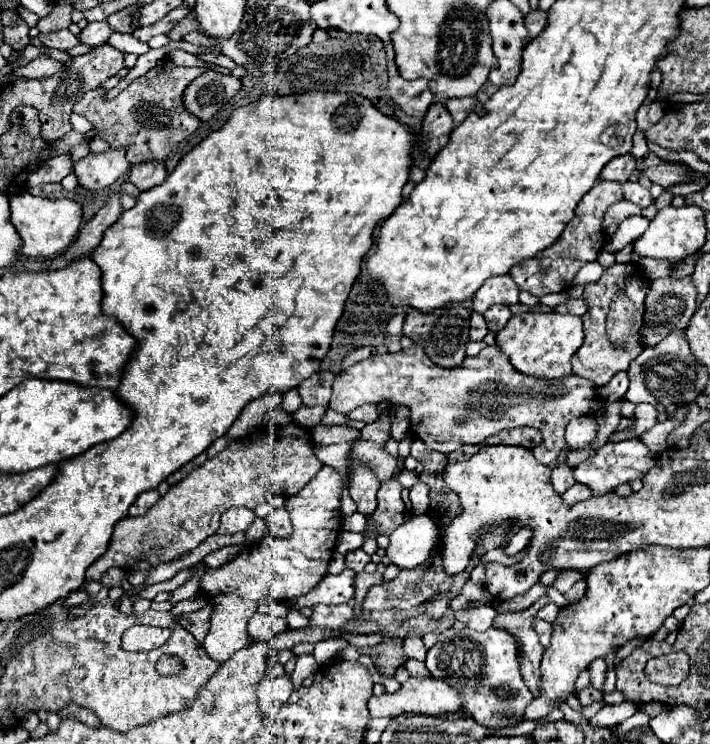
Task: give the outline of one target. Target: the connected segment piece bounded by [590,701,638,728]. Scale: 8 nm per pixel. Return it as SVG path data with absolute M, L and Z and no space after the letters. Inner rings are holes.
M620 703L615 705L606 704L604 709L590 719L590 725L593 727L609 728L614 725L620 725L624 719L632 717L636 713L636 705L632 703Z

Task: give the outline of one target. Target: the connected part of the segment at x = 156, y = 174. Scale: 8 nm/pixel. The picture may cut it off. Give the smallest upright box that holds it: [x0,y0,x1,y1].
[130,161,168,189]

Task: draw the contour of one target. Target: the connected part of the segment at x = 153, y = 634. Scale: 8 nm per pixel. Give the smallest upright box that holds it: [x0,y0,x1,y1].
[122,627,170,651]

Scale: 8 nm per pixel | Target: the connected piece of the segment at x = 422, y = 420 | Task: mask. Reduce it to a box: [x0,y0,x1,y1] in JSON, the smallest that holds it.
[330,345,602,465]

